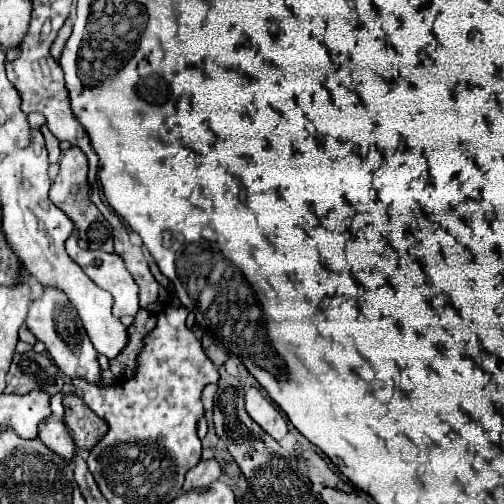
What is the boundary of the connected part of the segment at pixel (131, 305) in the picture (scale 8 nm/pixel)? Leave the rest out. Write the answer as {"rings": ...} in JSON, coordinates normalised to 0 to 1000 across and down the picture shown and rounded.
{"rings":[[[147,456],[143,468],[131,476],[131,500],[135,500],[135,508],[167,536],[167,544],[171,544],[194,571],[202,571],[202,575],[210,575],[210,579],[222,583],[222,591],[226,591],[222,623],[226,623],[230,631],[250,627],[250,623],[266,627],[266,623],[274,619],[274,611],[278,611],[278,607],[274,607],[274,567],[270,567],[262,544],[250,536],[246,516],[242,516],[234,504],[214,504],[214,500],[206,500],[206,496],[163,496],[163,492],[155,488],[155,456]]]}

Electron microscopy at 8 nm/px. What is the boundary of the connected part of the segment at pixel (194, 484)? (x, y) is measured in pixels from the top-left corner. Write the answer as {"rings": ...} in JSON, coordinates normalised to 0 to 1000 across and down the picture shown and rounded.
{"rings":[[[397,913],[397,921],[389,921],[385,929],[373,933],[361,976],[389,972],[389,968],[413,968],[425,952],[433,952],[437,937],[440,933],[429,913]]]}

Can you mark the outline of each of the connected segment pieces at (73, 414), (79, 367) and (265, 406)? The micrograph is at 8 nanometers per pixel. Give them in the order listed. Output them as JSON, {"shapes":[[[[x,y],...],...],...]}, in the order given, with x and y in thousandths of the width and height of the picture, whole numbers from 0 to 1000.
{"shapes":[[[[151,782],[127,786],[123,802],[127,802],[127,845],[143,861],[151,885],[167,893],[190,885],[190,877],[198,877],[206,857],[214,853],[214,841],[202,829],[194,829]]],[[[87,567],[87,583],[60,603],[60,615],[52,627],[52,647],[75,675],[83,675],[91,683],[99,710],[119,726],[119,734],[127,742],[167,746],[175,758],[194,762],[194,742],[198,742],[198,726],[190,714],[194,702],[187,698],[187,687],[159,639],[151,611],[143,607],[135,587],[119,571]]],[[[496,770],[488,778],[488,813],[496,829],[516,841],[544,873],[560,873],[571,861],[571,837],[563,817],[536,798],[512,770]]]]}

